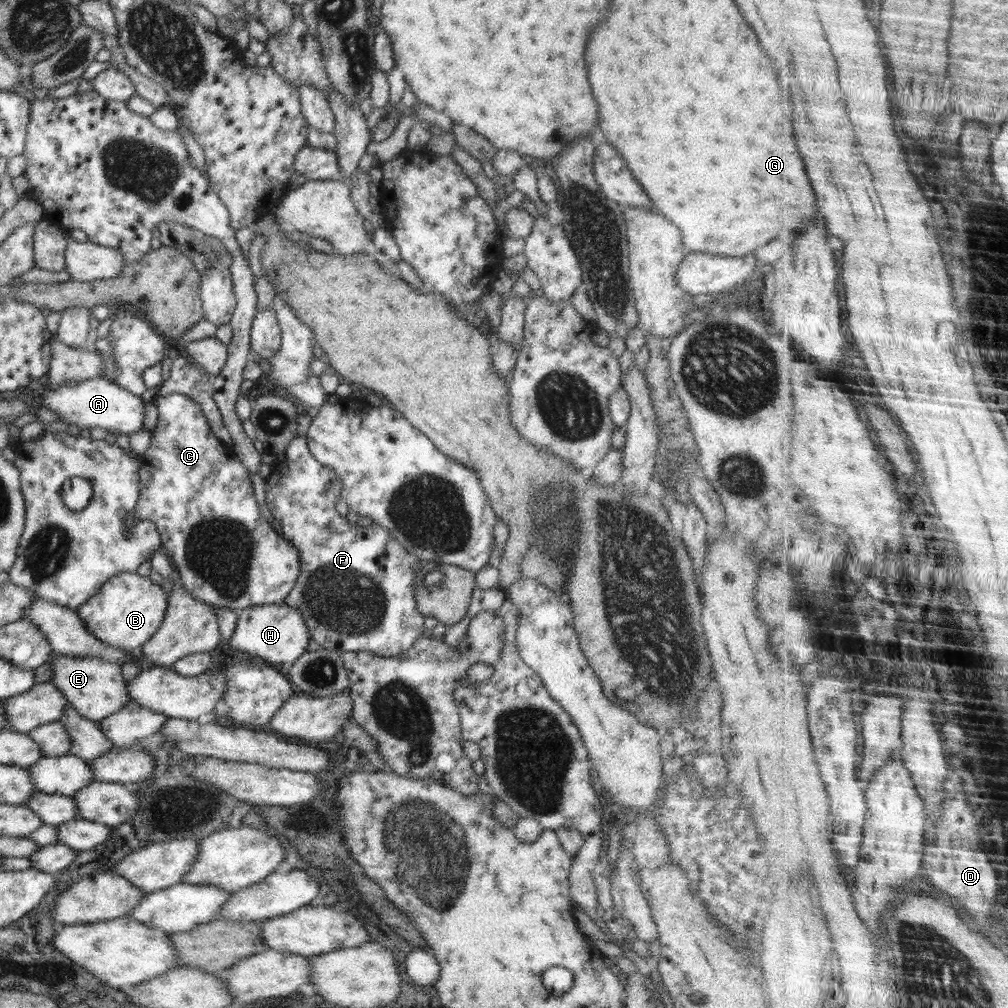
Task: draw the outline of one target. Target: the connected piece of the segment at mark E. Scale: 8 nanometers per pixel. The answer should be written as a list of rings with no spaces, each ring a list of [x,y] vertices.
[[[52,653],[48,662],[53,666],[51,681],[66,697],[71,707],[84,718],[100,721],[132,701],[127,694],[127,681],[122,677],[121,666],[118,664],[104,662],[100,658],[78,658],[57,653]]]

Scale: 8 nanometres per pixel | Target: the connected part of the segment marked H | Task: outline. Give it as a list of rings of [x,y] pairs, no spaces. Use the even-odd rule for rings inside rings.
[[[283,603],[254,605],[239,611],[237,628],[229,644],[232,650],[260,657],[270,666],[287,668],[308,652],[311,634],[298,610]]]

